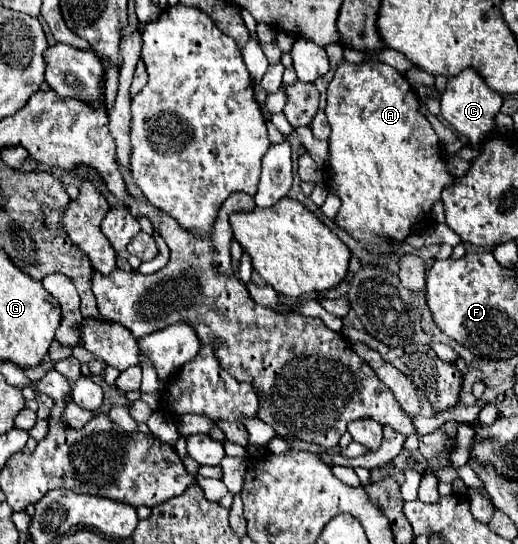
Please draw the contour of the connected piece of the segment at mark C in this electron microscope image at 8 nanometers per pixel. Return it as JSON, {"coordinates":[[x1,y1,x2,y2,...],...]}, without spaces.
{"coordinates":[[466,69,456,77,448,79,446,91,442,93,442,117,460,133,464,135,472,145,482,143,494,129,496,129,496,115,500,113,502,107,502,95,494,93,492,89,488,89,488,85,484,85,482,77,478,77,476,71]]}

